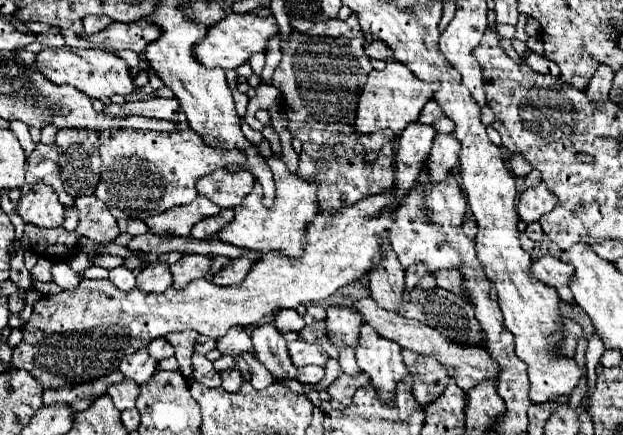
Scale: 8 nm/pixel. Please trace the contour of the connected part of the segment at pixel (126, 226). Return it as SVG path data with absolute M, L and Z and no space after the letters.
M120 219L118 221L118 229L122 233L128 233L128 235L140 235L140 233L146 233L148 227L144 221L138 221L138 219Z

